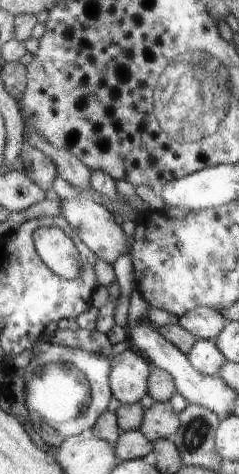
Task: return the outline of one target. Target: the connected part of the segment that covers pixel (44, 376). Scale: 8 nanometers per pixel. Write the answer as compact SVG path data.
M46 342L29 366L24 368L25 404L31 424L49 446L56 448L68 436L89 433L112 399L111 367L111 356Z

